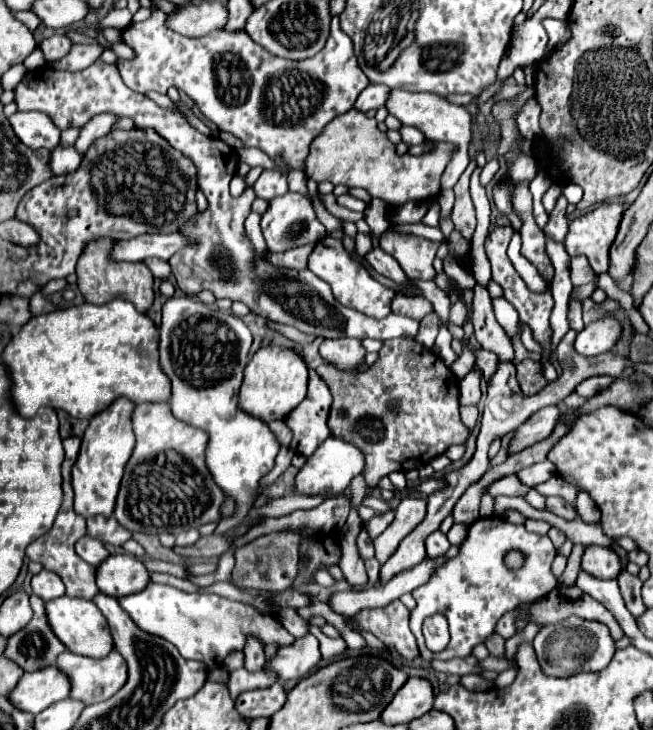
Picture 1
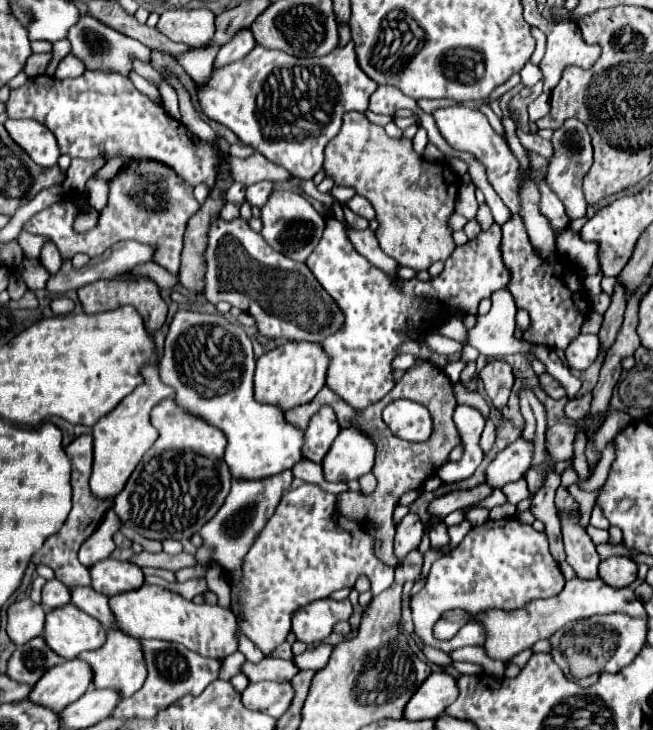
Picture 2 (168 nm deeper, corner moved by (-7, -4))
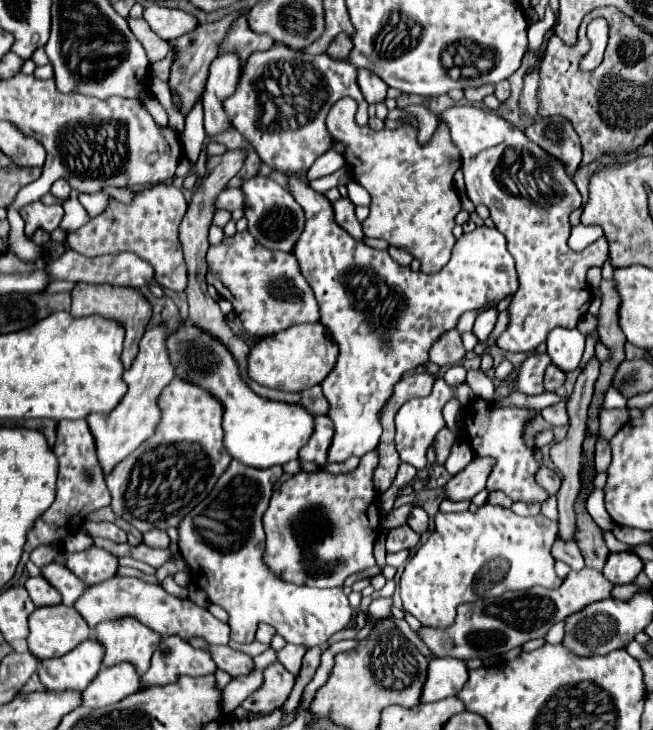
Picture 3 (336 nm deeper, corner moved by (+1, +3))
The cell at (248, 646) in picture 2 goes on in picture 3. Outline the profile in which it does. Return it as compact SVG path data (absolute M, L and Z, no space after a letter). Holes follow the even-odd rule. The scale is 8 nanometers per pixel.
M233 460L229 468L223 472L223 476L217 480L215 488L209 492L209 496L197 504L185 516L179 524L179 552L183 560L187 562L191 570L193 582L199 584L201 590L205 590L211 604L219 604L229 612L229 626L231 626L231 640L240 644L248 644L255 639L255 630L259 622L271 624L287 642L305 646L307 650L313 646L325 646L327 640L337 634L343 628L349 628L353 624L353 610L349 604L349 598L345 596L343 588L307 588L297 586L281 580L273 572L269 572L269 566L263 562L265 552L265 532L261 524L261 516L269 504L273 482L281 478L283 470L281 466L271 468L251 468L241 464L239 460Z

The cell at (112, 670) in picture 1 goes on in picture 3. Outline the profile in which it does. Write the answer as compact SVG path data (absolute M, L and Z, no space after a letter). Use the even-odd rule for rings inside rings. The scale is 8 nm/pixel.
M133 616L101 622L91 630L91 638L99 640L105 646L103 666L131 662L137 666L137 672L141 676L149 668L157 644L163 640L163 636L159 636L139 620L133 620Z

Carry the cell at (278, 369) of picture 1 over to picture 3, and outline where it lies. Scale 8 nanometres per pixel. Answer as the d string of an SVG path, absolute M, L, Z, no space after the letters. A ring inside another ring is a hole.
M297 324L285 332L261 338L249 354L249 376L261 386L301 392L315 384L321 384L325 376L333 370L339 356L337 342L329 336L329 330L319 324Z

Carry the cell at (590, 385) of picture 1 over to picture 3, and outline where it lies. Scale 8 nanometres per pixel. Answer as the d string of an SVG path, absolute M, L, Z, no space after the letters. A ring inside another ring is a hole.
M559 402L559 404L555 404L555 406L543 408L543 410L541 410L541 416L545 418L545 422L547 422L549 426L567 426L567 424L569 424L569 416L567 416L565 402Z

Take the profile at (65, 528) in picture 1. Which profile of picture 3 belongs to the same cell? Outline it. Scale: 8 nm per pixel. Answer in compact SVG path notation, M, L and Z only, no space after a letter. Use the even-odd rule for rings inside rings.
M87 420L59 421L57 424L57 440L55 440L55 446L51 450L59 460L57 496L55 496L53 506L49 506L49 510L45 510L35 520L33 528L27 532L25 552L33 552L39 544L51 544L53 542L55 546L61 546L69 534L75 534L81 530L81 524L89 512L105 508L111 504L111 494L105 486L105 474L101 472L101 466L97 464L93 434L89 432ZM83 470L91 472L89 482L83 478Z

